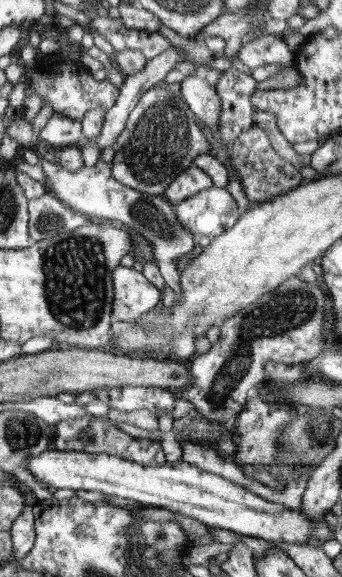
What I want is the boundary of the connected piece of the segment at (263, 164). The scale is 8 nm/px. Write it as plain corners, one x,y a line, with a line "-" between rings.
252,123
250,129
242,131
238,141
234,141
234,145
230,148
230,161
241,177
243,190
251,205
270,201
304,182
299,170
275,153
266,134
260,127
254,127

